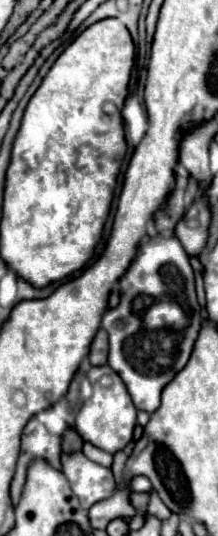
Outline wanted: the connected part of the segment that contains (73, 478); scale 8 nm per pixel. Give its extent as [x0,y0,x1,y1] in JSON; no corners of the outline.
[62,453,116,509]

